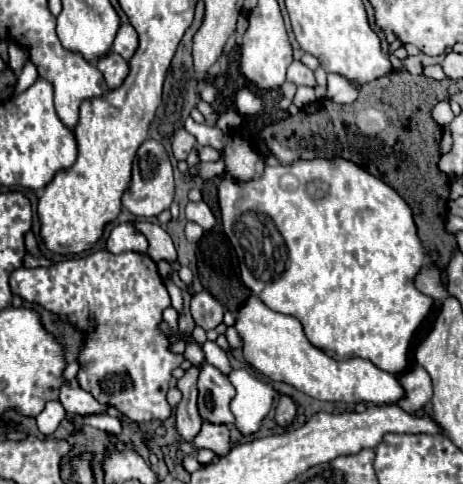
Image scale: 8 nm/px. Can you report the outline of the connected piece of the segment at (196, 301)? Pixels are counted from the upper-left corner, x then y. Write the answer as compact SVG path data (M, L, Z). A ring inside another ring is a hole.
M201 291L191 297L191 315L195 325L209 331L223 321L223 305L209 291Z

